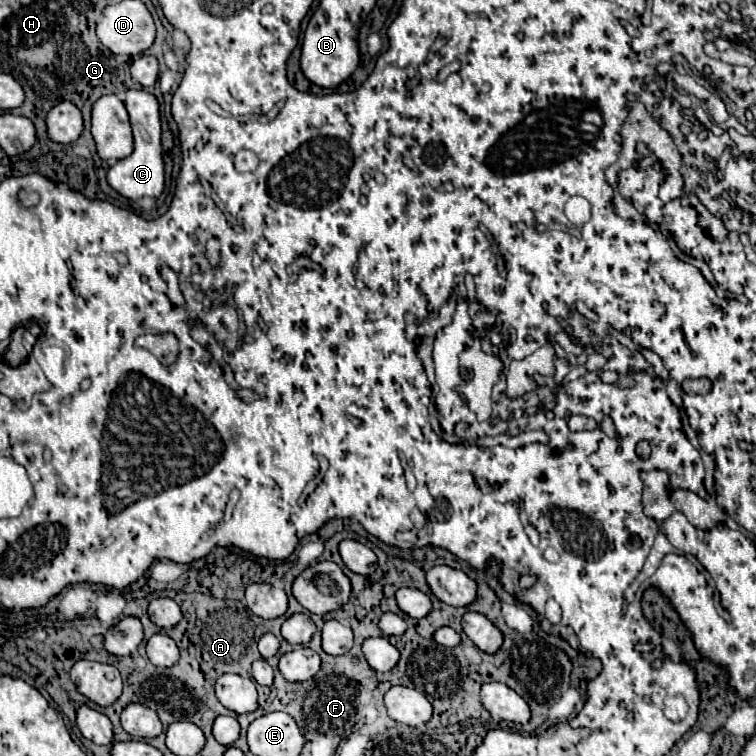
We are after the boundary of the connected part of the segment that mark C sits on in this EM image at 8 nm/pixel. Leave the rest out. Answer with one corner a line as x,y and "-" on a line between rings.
129,89
125,107
131,117
133,137
135,137
135,149
129,157
117,161
109,173
109,185
121,193
123,197
137,201
141,197
159,197
165,189
165,163
163,163
163,147
161,147
161,111
159,101
153,93
147,93
143,89

